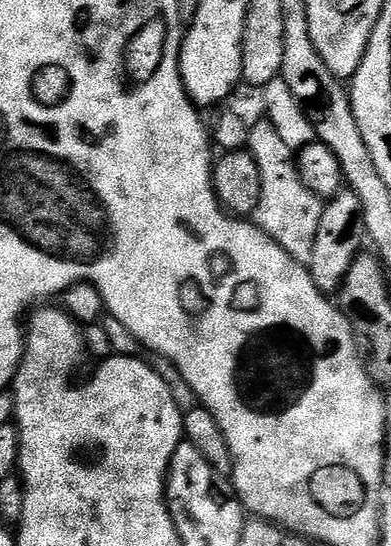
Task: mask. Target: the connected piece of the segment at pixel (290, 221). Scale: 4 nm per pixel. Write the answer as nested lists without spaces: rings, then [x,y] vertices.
[[[261,117],[259,121],[250,125],[249,127],[249,145],[247,147],[250,154],[255,154],[255,164],[259,164],[259,184],[261,185],[261,195],[259,196],[259,204],[257,205],[257,212],[255,215],[255,225],[267,236],[274,238],[281,247],[287,251],[291,257],[302,264],[307,264],[311,260],[311,252],[315,248],[315,236],[319,232],[319,220],[323,216],[325,207],[323,205],[322,199],[315,196],[315,192],[311,192],[311,188],[307,188],[307,184],[303,184],[303,180],[299,176],[297,171],[297,160],[294,151],[290,149],[286,142],[282,141],[282,137],[279,136],[278,129],[275,128],[275,124],[270,122],[267,117]]]

